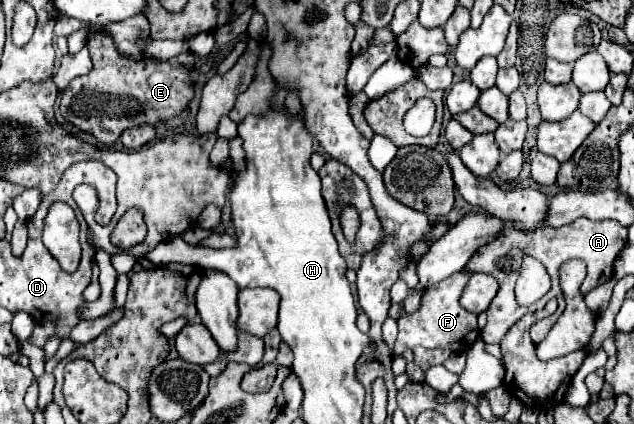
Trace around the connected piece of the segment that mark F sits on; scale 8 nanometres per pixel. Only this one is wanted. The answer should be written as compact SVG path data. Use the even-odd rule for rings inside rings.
M466 269L450 275L446 281L438 281L438 285L432 285L430 289L424 289L422 301L420 301L420 309L412 315L402 315L398 319L398 341L396 347L398 351L402 347L426 347L426 349L436 349L436 347L448 347L454 353L458 351L466 351L480 335L480 329L476 325L476 315L468 313L460 303L460 295L462 289L466 287L468 279L472 273L466 273Z

